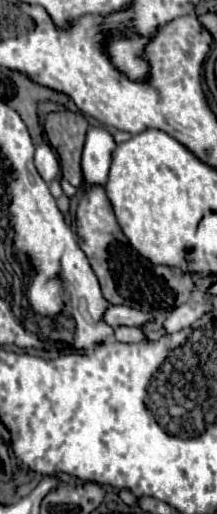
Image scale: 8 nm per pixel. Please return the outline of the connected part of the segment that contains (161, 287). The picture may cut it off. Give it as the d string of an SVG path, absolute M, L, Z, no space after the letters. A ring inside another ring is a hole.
M92 184L92 186L76 186L80 190L78 194L78 212L76 212L76 234L78 234L78 244L82 248L82 252L88 256L90 266L100 282L102 294L110 304L124 304L142 312L150 312L150 314L168 314L170 310L174 310L176 306L184 304L190 300L192 290L194 290L194 280L190 280L190 272L182 272L182 268L172 268L172 266L156 266L150 260L146 260L144 256L140 256L132 244L128 242L128 238L124 236L120 224L116 222L112 204L104 192L104 186L100 184Z

